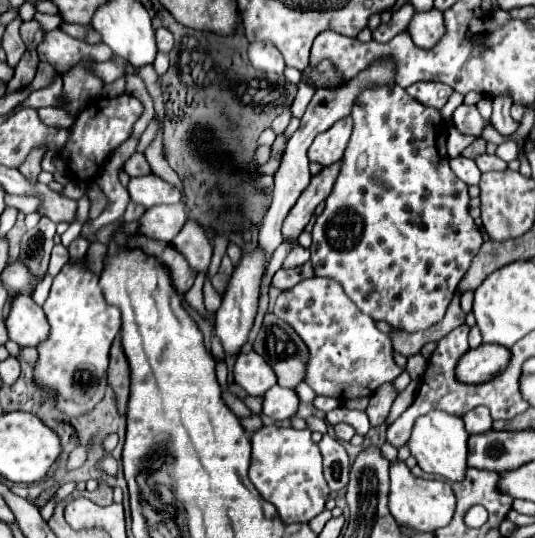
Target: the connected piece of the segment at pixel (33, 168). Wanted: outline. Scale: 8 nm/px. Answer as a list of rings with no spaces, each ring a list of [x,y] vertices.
[[[44,150],[30,152],[30,154],[28,154],[28,160],[18,168],[28,182],[36,182],[38,174],[40,174],[40,170],[42,170],[42,168],[40,168],[40,156],[42,156],[42,154],[44,154]]]

